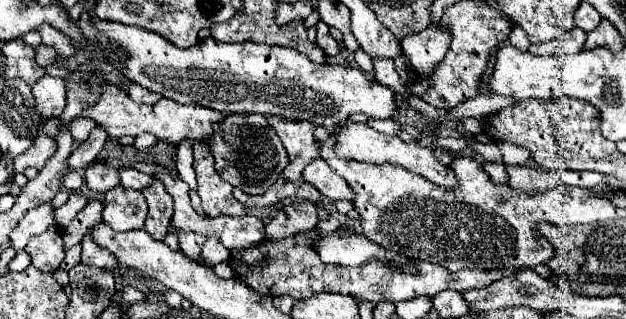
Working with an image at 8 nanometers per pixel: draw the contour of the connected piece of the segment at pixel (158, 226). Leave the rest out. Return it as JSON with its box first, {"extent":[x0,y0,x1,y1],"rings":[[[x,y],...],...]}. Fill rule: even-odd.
{"extent":[141,175,173,241],"rings":[[[153,175],[153,183],[149,187],[143,187],[141,193],[147,199],[149,211],[147,211],[147,219],[145,219],[145,231],[163,241],[163,237],[169,231],[169,223],[173,217],[173,197],[167,193],[165,185]]]}

